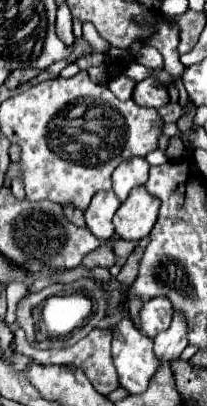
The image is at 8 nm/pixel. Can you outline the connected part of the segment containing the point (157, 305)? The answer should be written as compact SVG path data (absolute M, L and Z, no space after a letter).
M159 296L159 298L147 300L139 312L141 330L149 338L155 338L159 332L167 330L167 326L171 324L171 314L173 314L173 306L167 298Z

